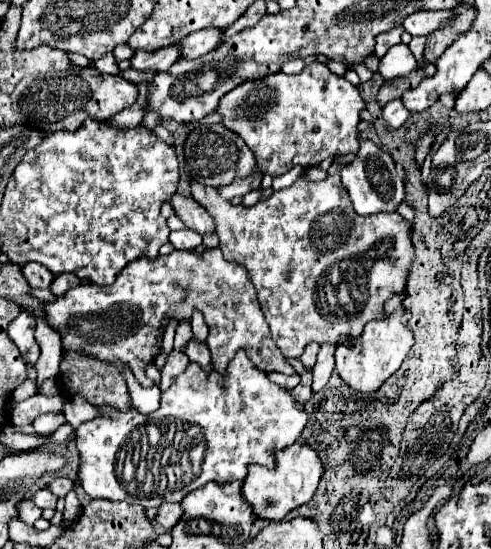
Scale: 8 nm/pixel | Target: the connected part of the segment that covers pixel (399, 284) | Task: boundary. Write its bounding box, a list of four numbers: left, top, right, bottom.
[190,174,414,358]

